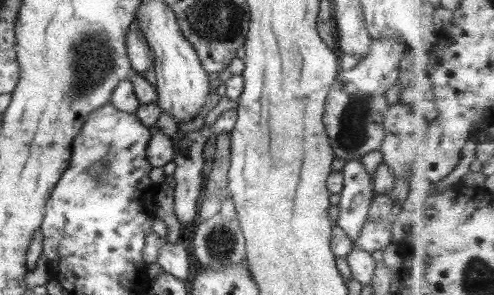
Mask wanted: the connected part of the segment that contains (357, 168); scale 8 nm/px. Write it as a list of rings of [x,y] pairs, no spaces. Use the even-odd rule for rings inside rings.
[[[359,160],[345,162],[340,172],[343,181],[339,192],[340,198],[336,204],[338,216],[333,225],[343,229],[354,243],[363,222],[367,219],[369,202],[375,192],[372,188],[372,179]]]

